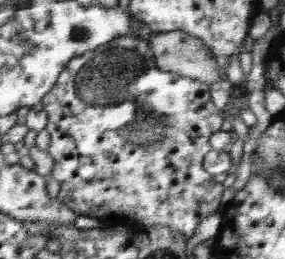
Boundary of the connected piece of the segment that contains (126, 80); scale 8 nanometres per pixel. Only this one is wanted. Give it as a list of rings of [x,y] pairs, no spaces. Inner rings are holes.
[[[134,35],[118,37],[116,40],[94,49],[94,53],[82,53],[81,56],[74,57],[74,61],[69,62],[70,69],[66,69],[66,73],[62,73],[62,81],[58,81],[58,85],[53,85],[54,93],[50,93],[50,97],[46,97],[46,101],[41,101],[44,111],[48,114],[45,128],[50,133],[50,147],[47,151],[54,159],[51,173],[52,177],[60,183],[58,201],[70,206],[70,209],[76,210],[78,215],[97,218],[100,225],[104,225],[104,227],[124,225],[138,229],[153,225],[166,225],[170,229],[184,233],[186,242],[188,242],[190,237],[197,232],[198,224],[204,217],[210,216],[210,213],[218,213],[218,209],[222,209],[222,205],[226,205],[226,201],[222,201],[222,197],[226,197],[224,185],[215,181],[214,176],[211,176],[204,167],[205,156],[212,151],[210,141],[217,132],[220,132],[220,125],[222,125],[222,117],[218,115],[217,105],[212,101],[212,90],[205,82],[198,81],[197,78],[162,70],[156,64],[156,57],[152,53],[149,43]]]

